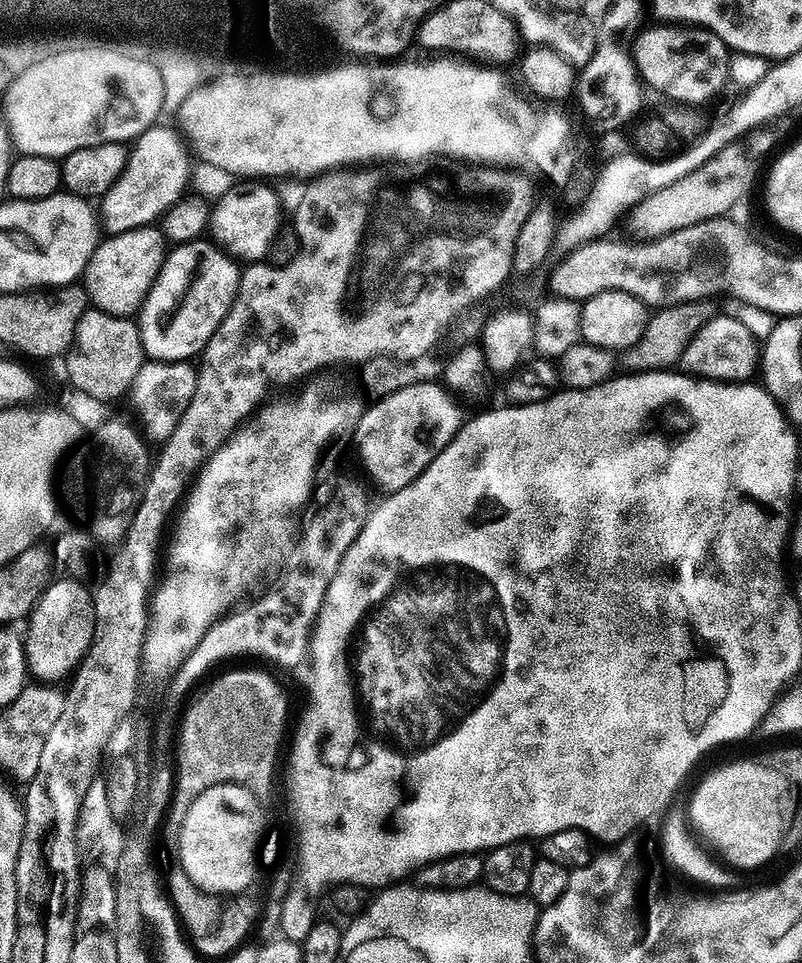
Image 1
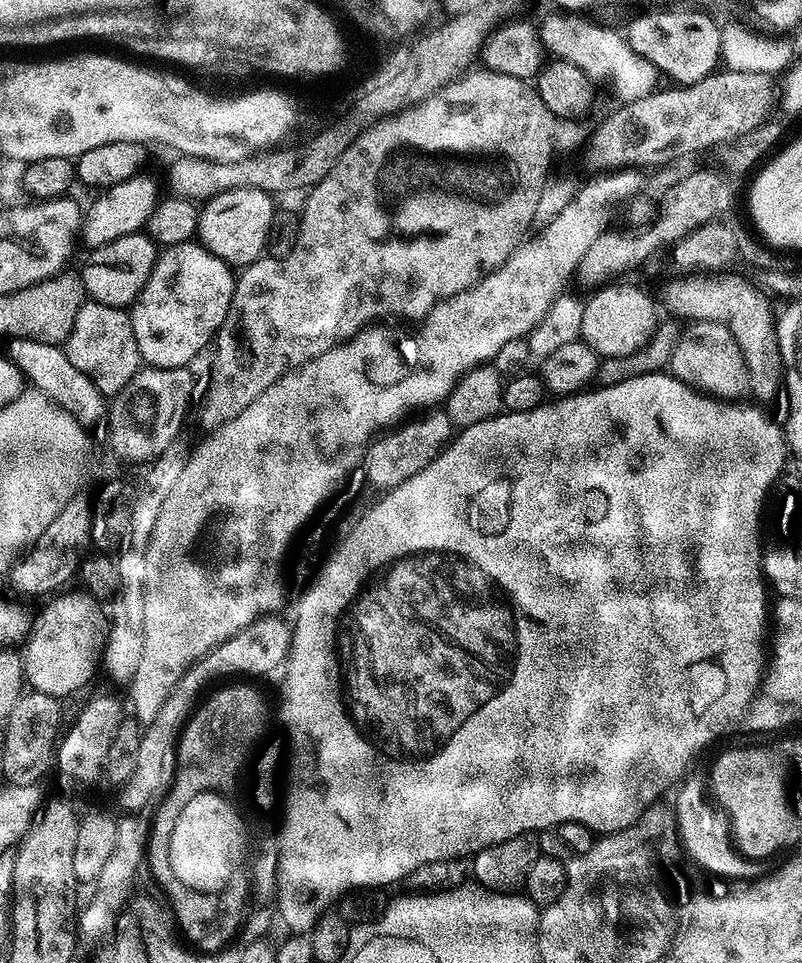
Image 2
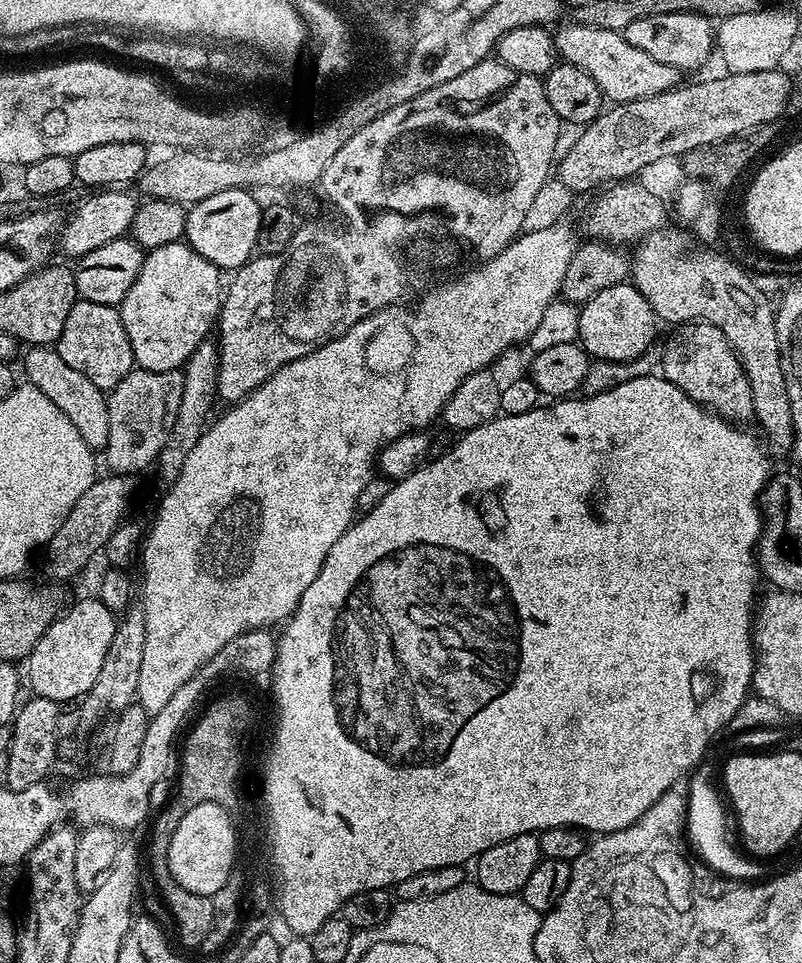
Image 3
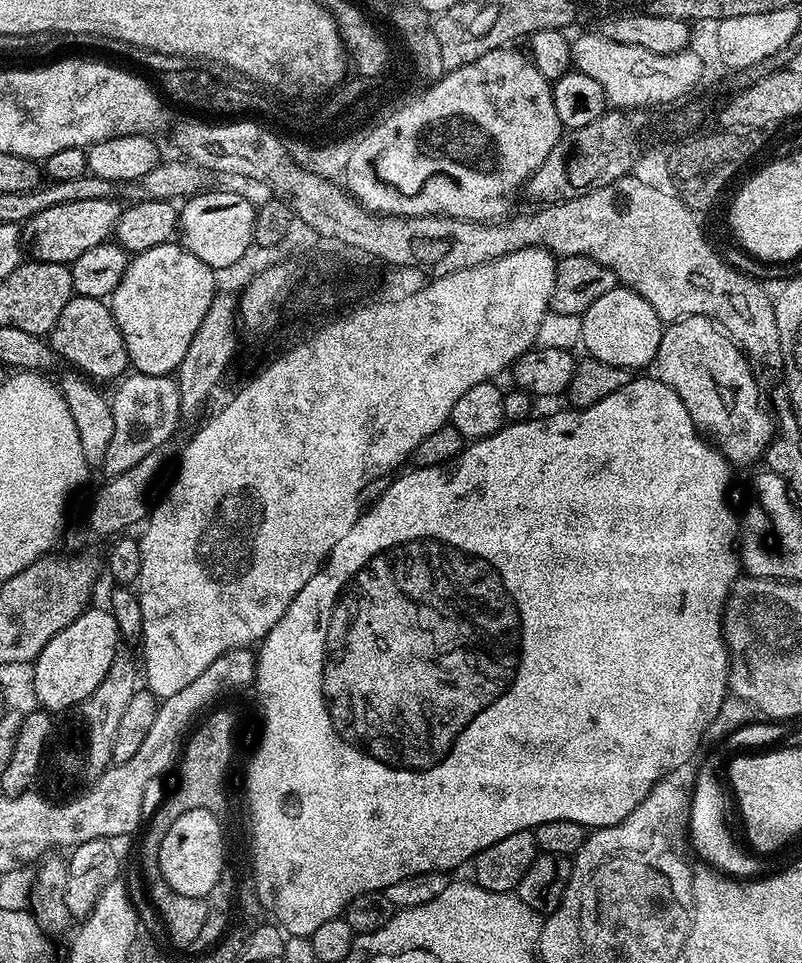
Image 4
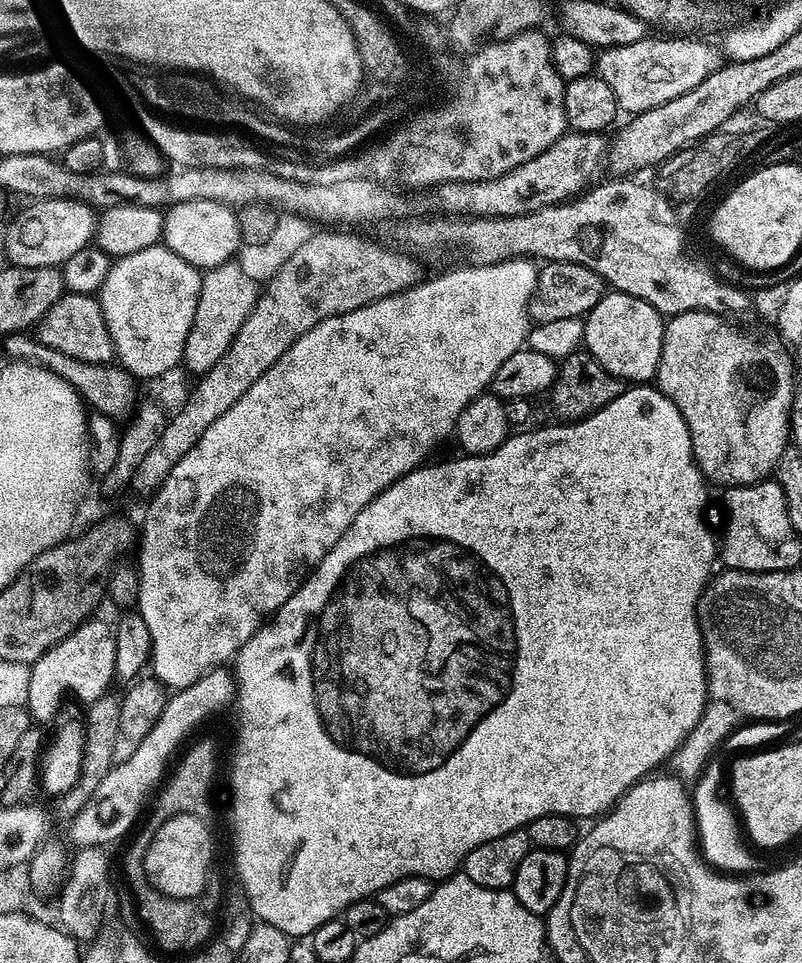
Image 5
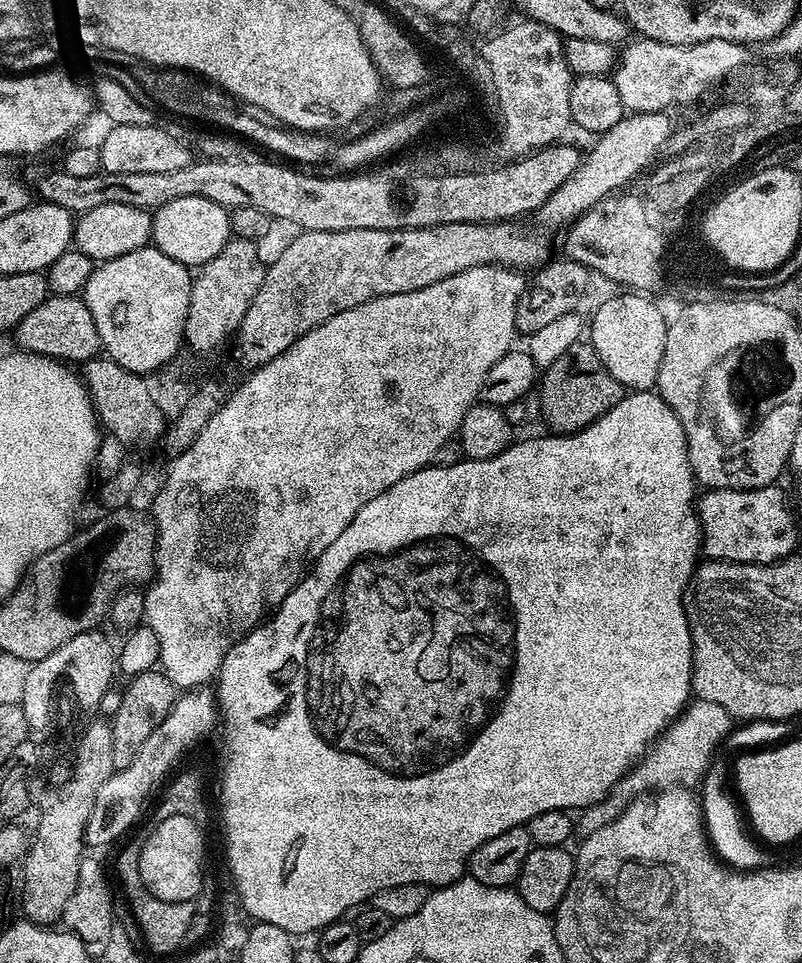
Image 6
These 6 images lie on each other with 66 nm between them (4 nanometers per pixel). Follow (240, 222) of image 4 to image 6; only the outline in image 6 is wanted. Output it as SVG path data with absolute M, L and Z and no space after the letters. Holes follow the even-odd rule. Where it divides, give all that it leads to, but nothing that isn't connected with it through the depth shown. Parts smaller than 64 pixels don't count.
M174 198L174 202L166 202L166 206L152 213L151 243L166 258L174 258L189 266L199 266L210 262L219 254L228 241L233 239L232 218L229 209L218 202L210 202L210 198Z

